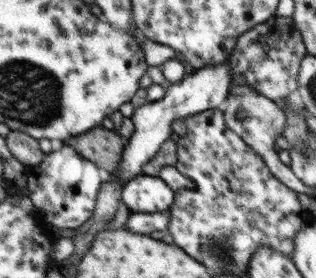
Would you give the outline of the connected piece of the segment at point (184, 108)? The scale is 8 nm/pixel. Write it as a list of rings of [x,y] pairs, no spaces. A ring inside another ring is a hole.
[[[230,61],[202,67],[195,70],[173,85],[166,85],[165,95],[155,102],[147,102],[136,109],[132,114],[131,121],[135,126],[135,132],[125,142],[122,161],[119,163],[119,170],[115,170],[118,175],[118,182],[122,187],[142,173],[142,167],[159,151],[161,144],[170,138],[172,123],[176,119],[186,119],[189,116],[215,109],[228,96],[228,90],[232,85],[232,69]]]

